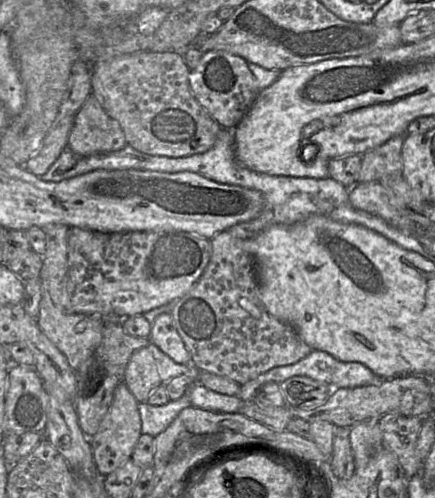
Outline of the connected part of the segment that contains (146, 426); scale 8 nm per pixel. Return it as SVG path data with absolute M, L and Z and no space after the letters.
M188 392L177 400L169 400L166 404L154 406L146 402L138 402L141 419L141 433L153 437L163 432L185 408L191 406Z

